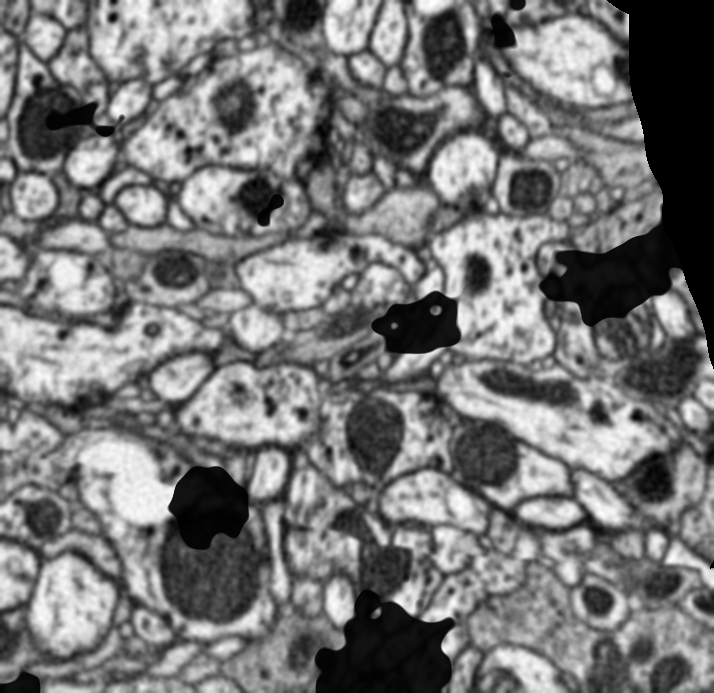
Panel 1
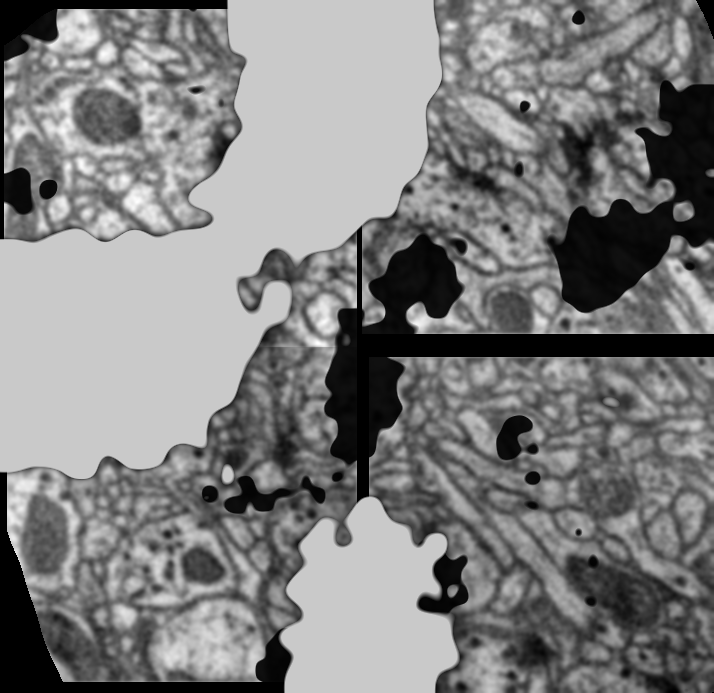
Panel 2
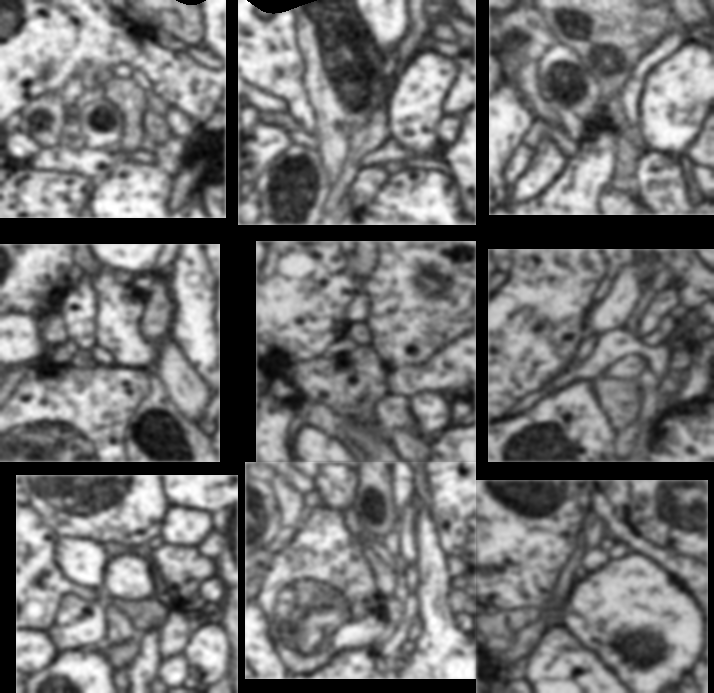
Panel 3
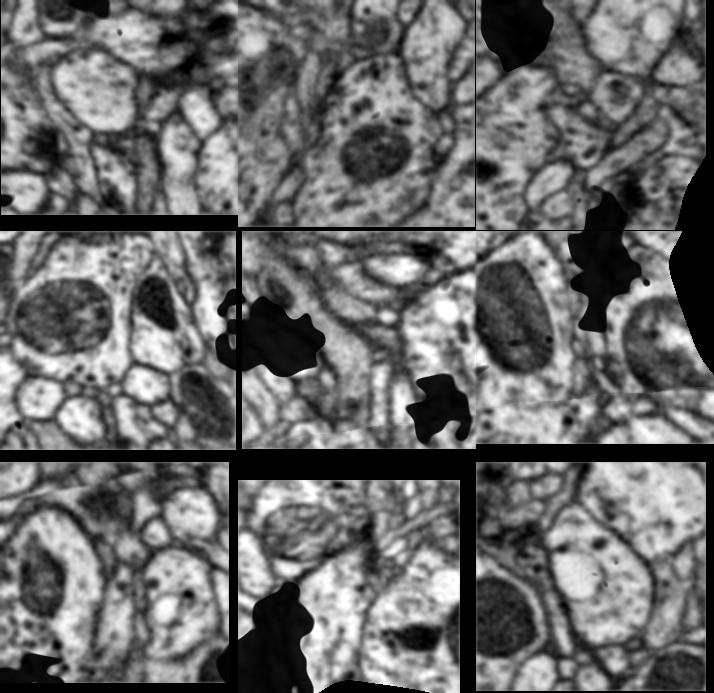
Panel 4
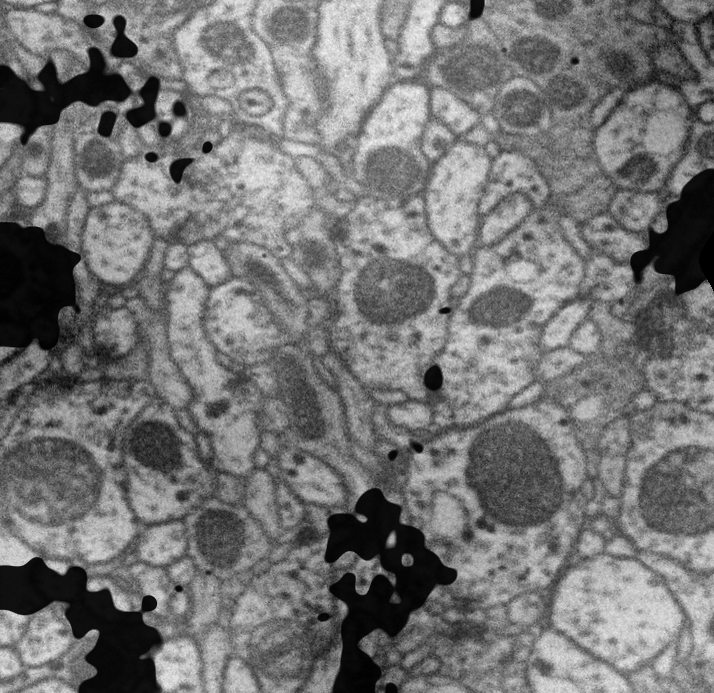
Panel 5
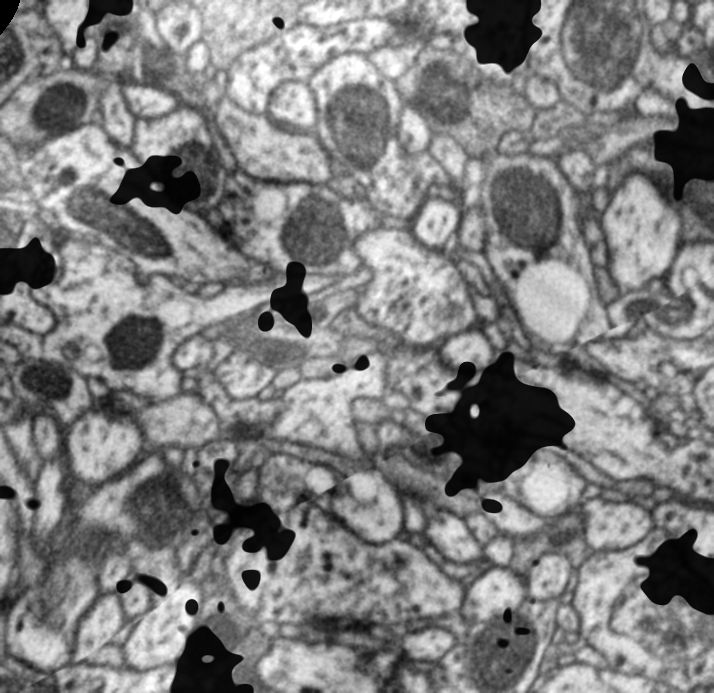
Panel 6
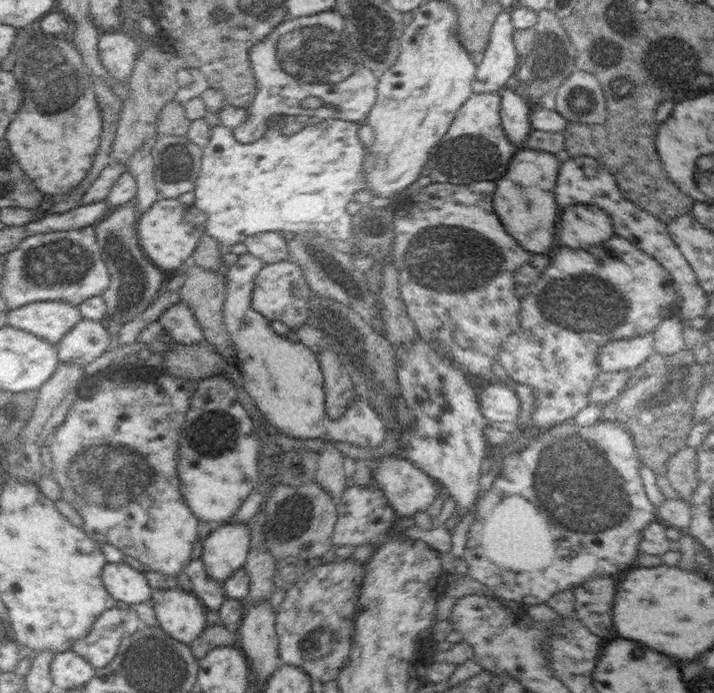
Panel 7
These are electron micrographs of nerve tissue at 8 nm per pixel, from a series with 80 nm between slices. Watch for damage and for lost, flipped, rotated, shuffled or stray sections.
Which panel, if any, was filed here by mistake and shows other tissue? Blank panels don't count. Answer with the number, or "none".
2

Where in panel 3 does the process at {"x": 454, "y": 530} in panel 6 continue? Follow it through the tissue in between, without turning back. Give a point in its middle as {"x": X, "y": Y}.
{"x": 185, "y": 526}

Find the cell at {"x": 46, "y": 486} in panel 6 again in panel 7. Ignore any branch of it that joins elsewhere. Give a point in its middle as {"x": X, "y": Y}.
{"x": 82, "y": 216}

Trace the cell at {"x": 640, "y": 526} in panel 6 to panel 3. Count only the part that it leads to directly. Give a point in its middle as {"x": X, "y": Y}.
{"x": 257, "y": 645}

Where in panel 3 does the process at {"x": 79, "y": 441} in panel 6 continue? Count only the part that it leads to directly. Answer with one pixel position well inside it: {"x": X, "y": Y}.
{"x": 132, "y": 205}

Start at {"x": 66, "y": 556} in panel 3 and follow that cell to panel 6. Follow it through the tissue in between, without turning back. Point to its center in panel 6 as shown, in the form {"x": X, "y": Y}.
{"x": 430, "y": 645}

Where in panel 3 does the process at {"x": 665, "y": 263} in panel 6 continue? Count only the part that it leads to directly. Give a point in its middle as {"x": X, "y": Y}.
{"x": 639, "y": 618}

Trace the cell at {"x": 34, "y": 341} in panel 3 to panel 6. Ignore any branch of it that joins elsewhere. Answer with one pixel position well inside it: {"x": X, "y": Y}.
{"x": 101, "y": 625}

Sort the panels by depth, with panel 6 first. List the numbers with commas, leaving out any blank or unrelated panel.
6, 1, 7, 5, 4, 3

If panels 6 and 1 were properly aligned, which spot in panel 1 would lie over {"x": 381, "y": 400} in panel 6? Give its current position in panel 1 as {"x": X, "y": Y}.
{"x": 231, "y": 313}

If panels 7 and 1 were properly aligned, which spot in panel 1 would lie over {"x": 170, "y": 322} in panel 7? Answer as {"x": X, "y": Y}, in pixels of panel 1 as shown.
{"x": 371, "y": 175}

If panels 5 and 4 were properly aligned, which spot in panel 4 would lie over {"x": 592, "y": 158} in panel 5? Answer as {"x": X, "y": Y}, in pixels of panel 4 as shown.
{"x": 577, "y": 43}

